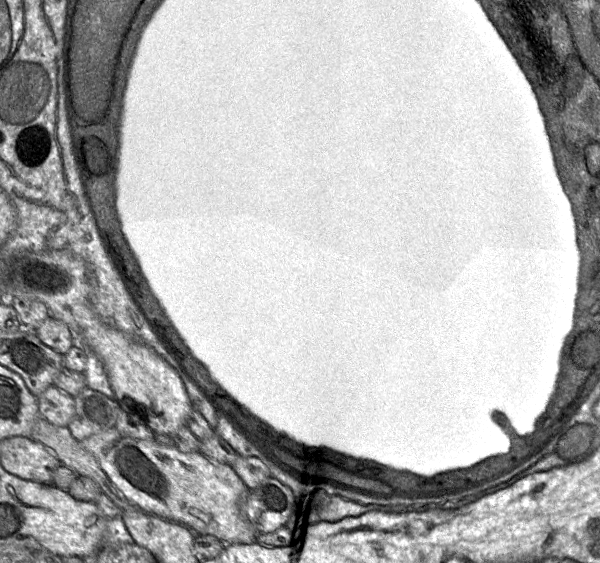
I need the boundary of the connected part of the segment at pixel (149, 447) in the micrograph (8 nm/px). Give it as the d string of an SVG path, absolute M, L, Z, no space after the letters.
M116 427L94 434L82 441L83 448L93 454L111 483L136 508L165 520L176 522L196 535L209 535L227 544L251 544L258 535L255 527L243 516L241 502L248 491L230 465L210 460L199 452L184 453L154 440L122 436Z

